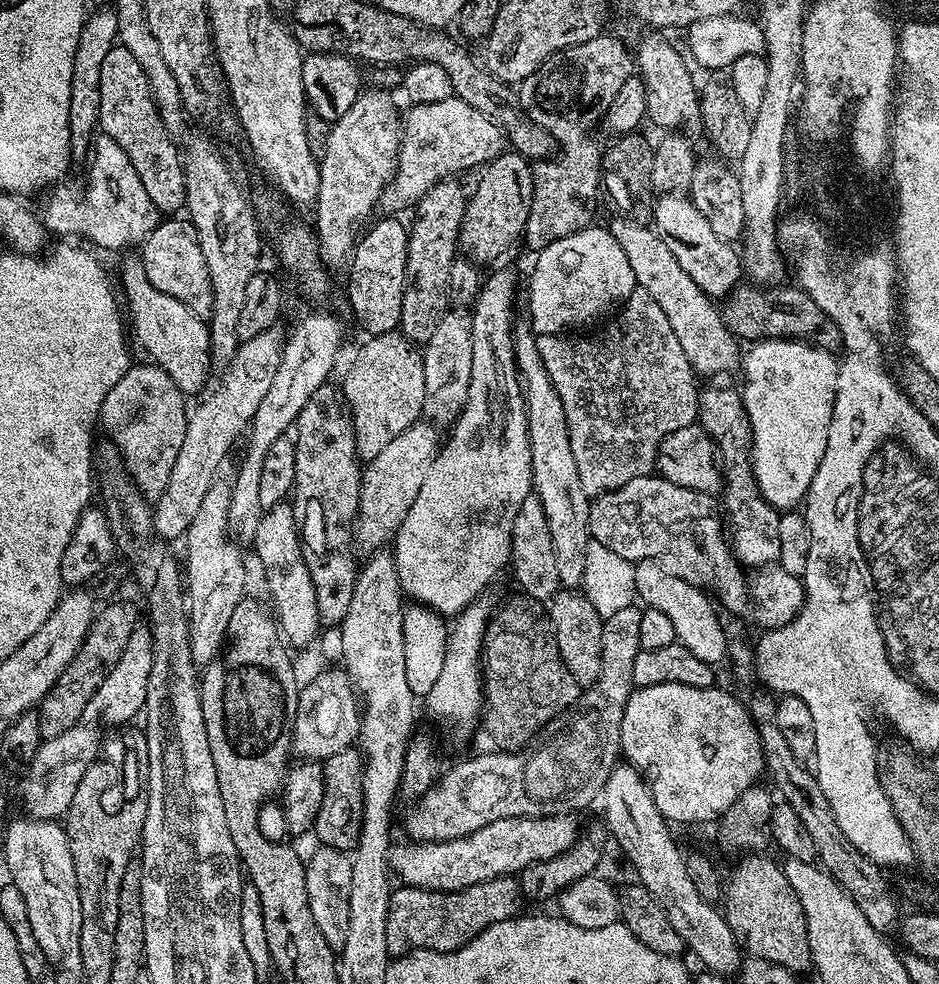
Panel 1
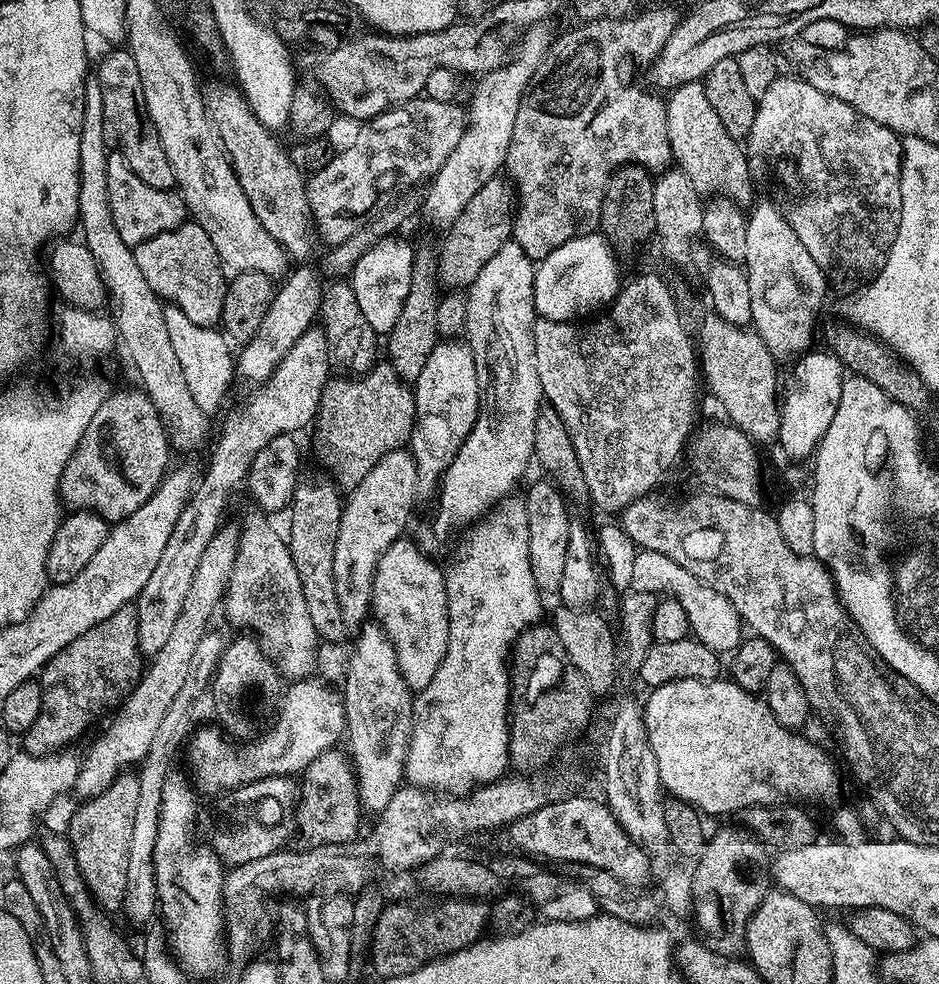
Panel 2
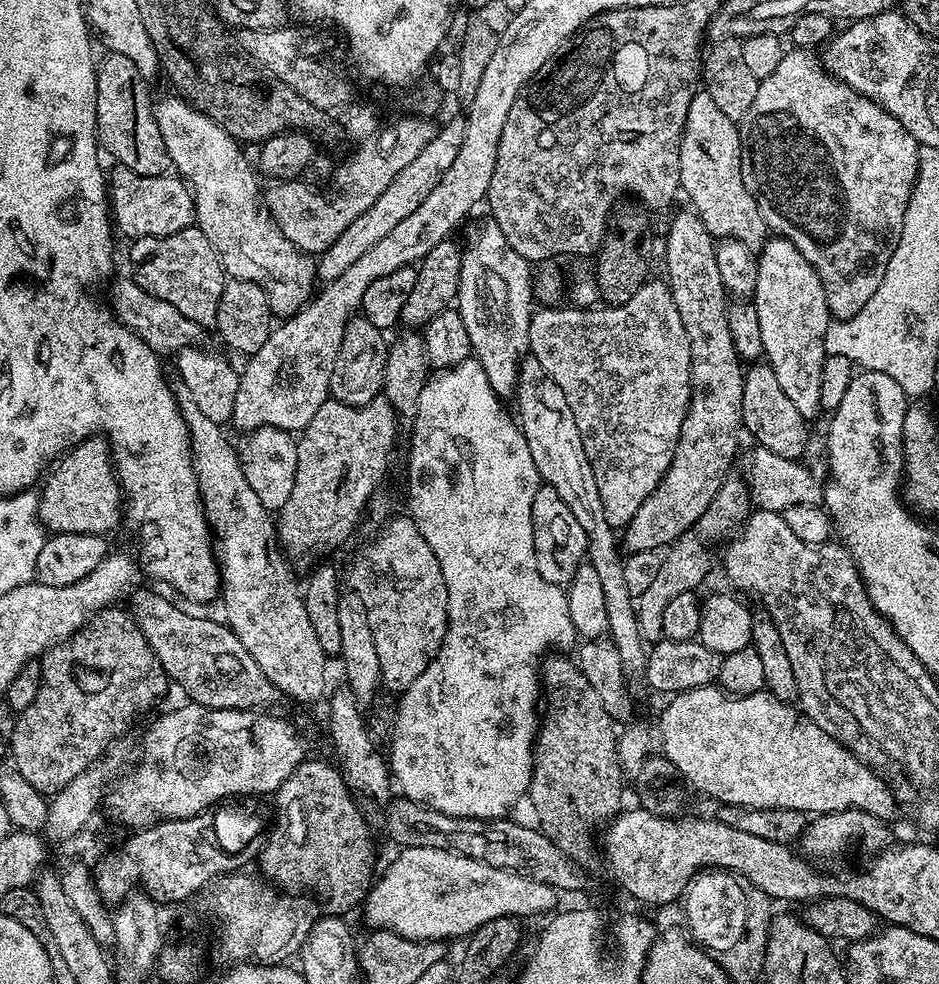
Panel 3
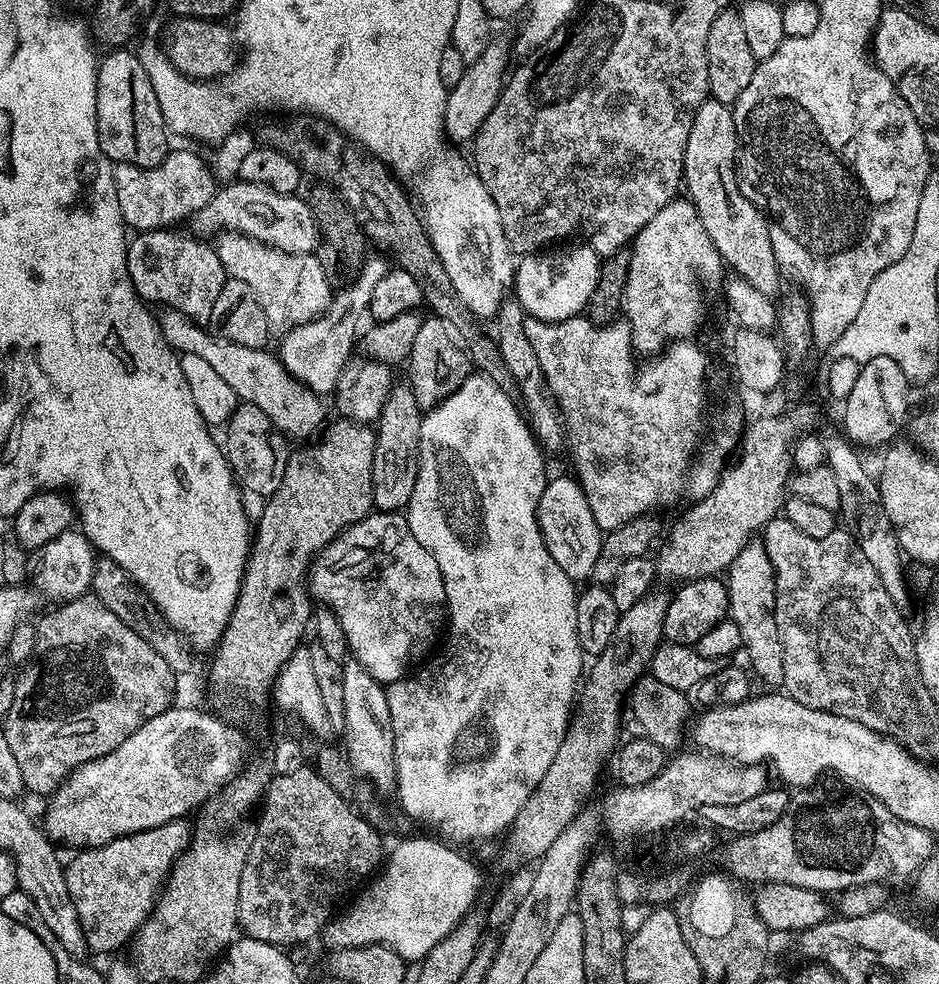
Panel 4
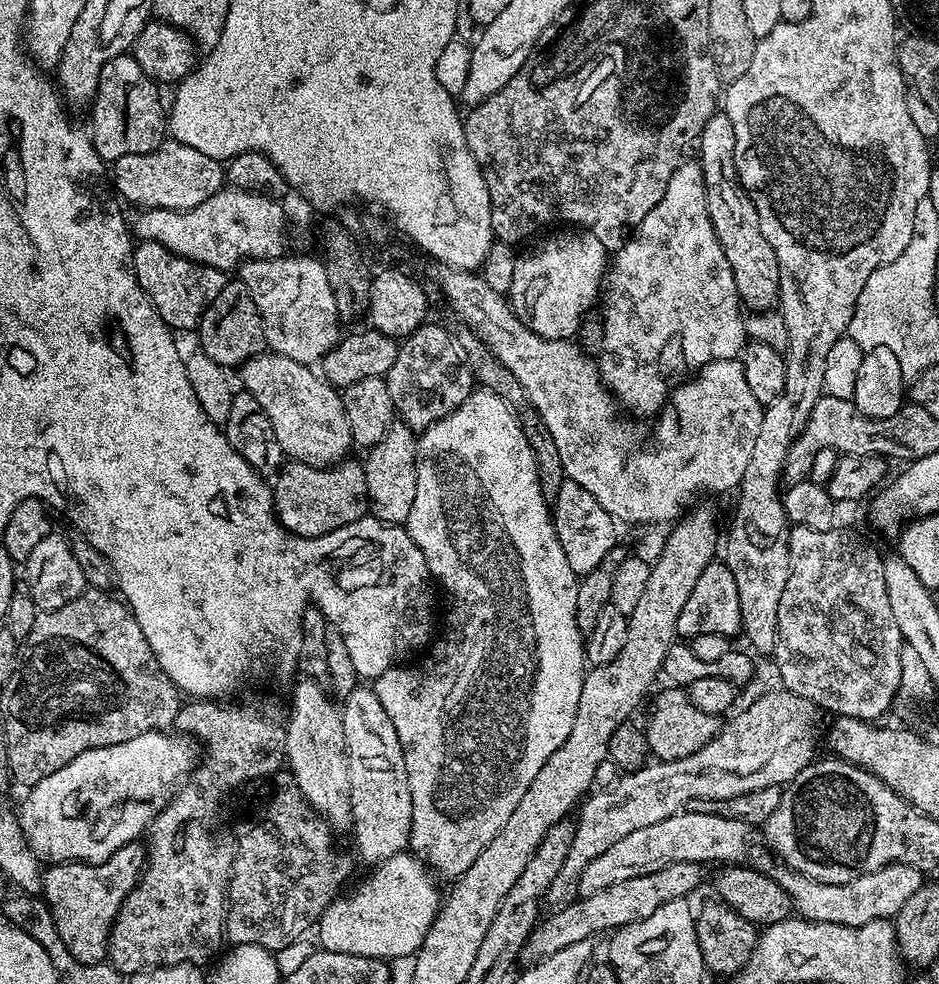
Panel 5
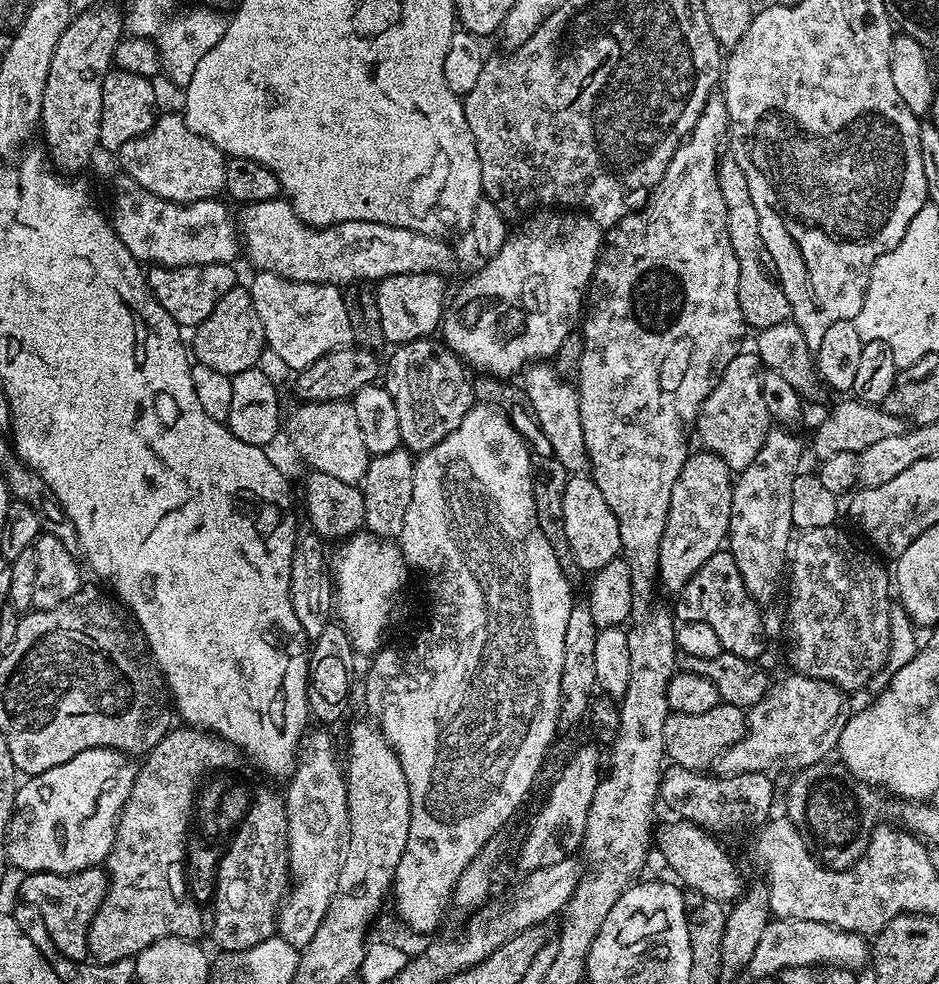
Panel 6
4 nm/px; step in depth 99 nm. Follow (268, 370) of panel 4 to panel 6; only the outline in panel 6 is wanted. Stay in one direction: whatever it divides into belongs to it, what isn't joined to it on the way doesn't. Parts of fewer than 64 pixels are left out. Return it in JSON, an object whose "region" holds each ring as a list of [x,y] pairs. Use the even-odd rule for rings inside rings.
{"region":[[[331,400],[330,402],[314,403],[312,401],[298,404],[285,421],[292,444],[299,456],[313,471],[326,473],[342,482],[357,485],[364,479],[371,456],[366,450],[359,429],[358,414],[348,400]]]}

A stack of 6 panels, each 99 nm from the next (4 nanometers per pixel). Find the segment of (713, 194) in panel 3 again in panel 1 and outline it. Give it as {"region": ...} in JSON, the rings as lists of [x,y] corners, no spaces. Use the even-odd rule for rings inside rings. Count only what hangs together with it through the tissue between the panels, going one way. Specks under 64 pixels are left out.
{"region":[[[648,34],[637,48],[634,48],[634,64],[638,69],[638,76],[644,80],[644,92],[648,99],[647,119],[653,120],[660,130],[680,130],[683,124],[696,124],[700,119],[700,97],[698,95],[698,80],[692,77],[689,61],[680,57],[680,52],[668,40],[663,40],[663,35]]]}

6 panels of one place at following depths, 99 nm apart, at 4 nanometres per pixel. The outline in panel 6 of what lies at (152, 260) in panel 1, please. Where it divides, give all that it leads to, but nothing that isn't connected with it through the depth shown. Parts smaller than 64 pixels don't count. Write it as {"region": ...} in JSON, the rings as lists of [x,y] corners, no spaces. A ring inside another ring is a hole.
{"region":[[[199,264],[198,266],[178,266],[177,268],[162,268],[152,266],[147,269],[146,279],[152,296],[174,318],[181,329],[192,330],[201,324],[222,302],[222,298],[231,288],[237,287],[235,267],[232,264]]]}

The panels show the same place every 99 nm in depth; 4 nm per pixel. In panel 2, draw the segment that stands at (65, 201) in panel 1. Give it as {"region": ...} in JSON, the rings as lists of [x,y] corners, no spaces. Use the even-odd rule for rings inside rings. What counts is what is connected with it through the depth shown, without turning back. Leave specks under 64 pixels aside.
{"region":[[[119,150],[109,151],[106,166],[106,186],[110,198],[110,214],[114,218],[114,226],[118,230],[122,242],[138,245],[162,234],[166,230],[174,230],[189,219],[188,205],[184,197],[176,190],[158,190],[154,186],[146,186],[138,174],[128,169],[124,155]]]}

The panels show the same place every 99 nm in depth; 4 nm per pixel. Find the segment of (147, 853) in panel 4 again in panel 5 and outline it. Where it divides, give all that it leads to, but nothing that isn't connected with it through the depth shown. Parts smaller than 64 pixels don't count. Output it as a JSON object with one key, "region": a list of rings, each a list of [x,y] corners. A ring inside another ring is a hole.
{"region":[[[133,842],[122,846],[110,858],[97,864],[69,862],[48,864],[40,877],[42,899],[48,903],[58,938],[66,942],[66,950],[83,964],[105,963],[108,955],[110,930],[118,918],[122,902],[134,890],[146,863],[146,848],[143,843]]]}

